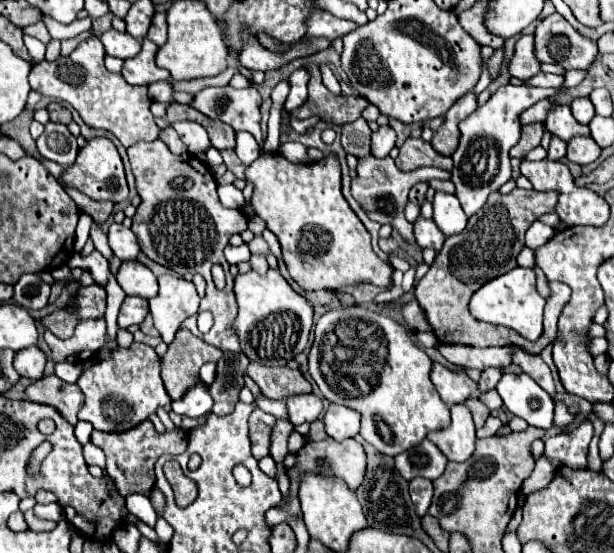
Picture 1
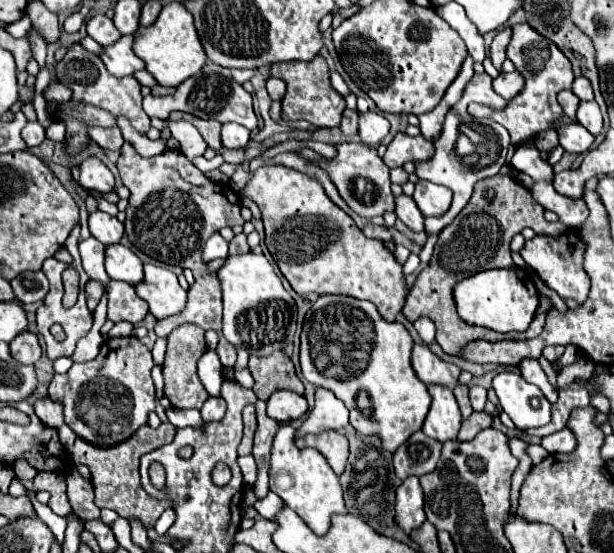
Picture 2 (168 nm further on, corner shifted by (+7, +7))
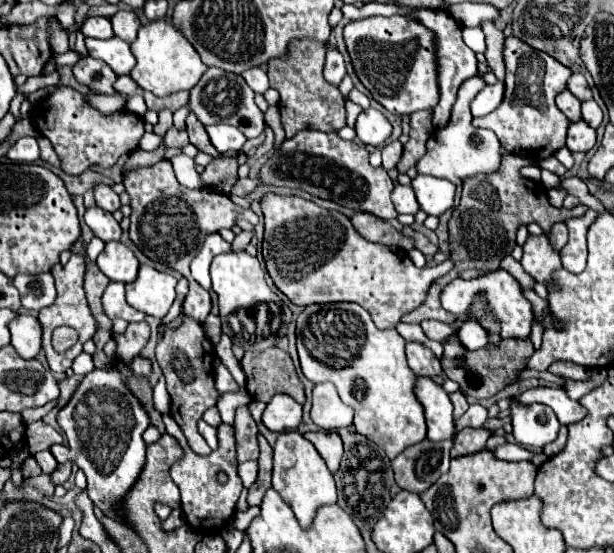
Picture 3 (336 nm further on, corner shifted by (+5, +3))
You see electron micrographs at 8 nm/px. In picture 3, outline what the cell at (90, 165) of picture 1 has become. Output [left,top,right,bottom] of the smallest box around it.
[94,184,120,212]

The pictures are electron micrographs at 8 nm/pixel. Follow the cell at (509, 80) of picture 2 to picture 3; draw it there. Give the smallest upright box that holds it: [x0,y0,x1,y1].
[470,82,504,116]

